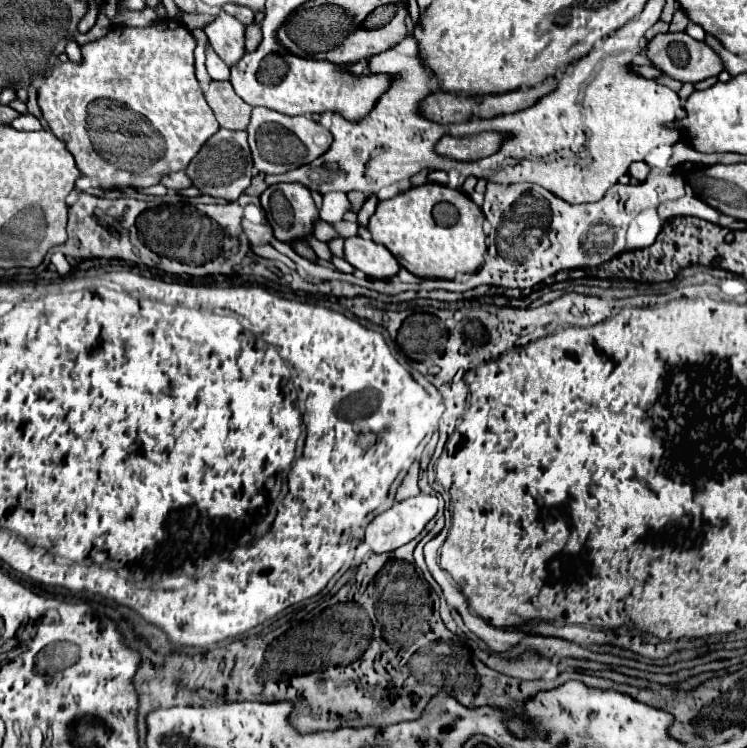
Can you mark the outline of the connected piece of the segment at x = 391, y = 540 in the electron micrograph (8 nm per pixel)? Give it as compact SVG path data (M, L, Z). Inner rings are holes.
M417 495L395 503L365 529L365 543L375 553L389 553L417 537L437 513L437 497Z

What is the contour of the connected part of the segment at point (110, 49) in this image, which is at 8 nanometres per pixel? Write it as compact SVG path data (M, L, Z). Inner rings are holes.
M163 19L145 29L117 25L105 37L81 47L81 63L67 61L53 69L37 91L37 105L49 131L65 141L73 153L81 175L97 179L101 189L139 189L153 187L161 183L163 175L183 171L191 163L205 141L219 129L195 79L193 51L195 39L191 31L173 19ZM139 137L143 137L143 145L135 143Z

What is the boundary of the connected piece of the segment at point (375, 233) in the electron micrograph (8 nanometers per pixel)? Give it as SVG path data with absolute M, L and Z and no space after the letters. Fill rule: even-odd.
M425 183L411 187L391 199L379 201L377 211L371 215L367 229L375 243L385 245L395 257L401 257L399 263L417 277L435 277L435 279L453 279L455 273L475 273L487 251L487 235L483 231L485 215L481 207L463 191L451 189L441 183ZM445 203L451 205L445 205ZM433 207L435 215L433 217ZM447 207L447 223L441 225L439 209ZM453 207L457 217L451 213Z

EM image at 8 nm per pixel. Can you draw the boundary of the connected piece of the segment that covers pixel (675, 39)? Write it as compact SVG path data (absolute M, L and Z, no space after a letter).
M661 33L661 35L655 35L649 43L647 39L643 39L641 45L643 45L643 55L649 59L653 67L657 67L661 73L681 83L697 83L707 77L719 75L723 71L723 63L717 57L717 53L707 43L697 41L687 33Z

